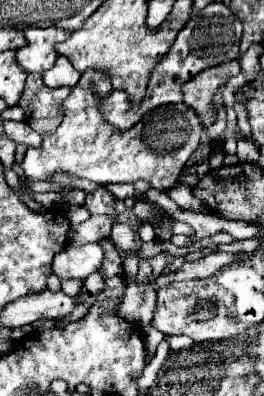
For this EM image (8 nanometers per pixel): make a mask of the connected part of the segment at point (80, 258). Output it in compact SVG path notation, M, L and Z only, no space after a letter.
M84 244L84 246L68 246L58 252L52 260L52 272L60 278L78 278L86 280L92 272L96 272L102 264L104 252L98 244Z

